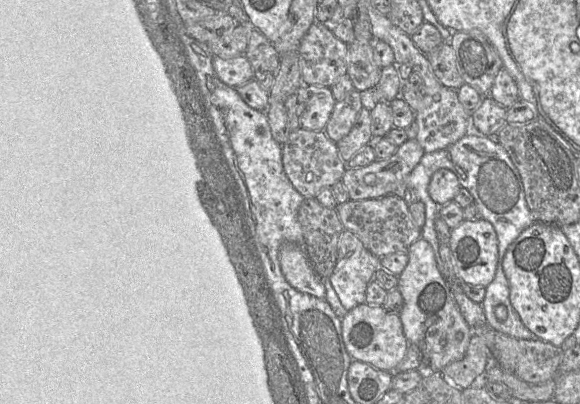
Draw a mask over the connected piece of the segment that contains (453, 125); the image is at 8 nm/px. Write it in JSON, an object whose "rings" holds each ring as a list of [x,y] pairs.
{"rings":[[[442,87],[435,96],[424,95],[424,108],[415,112],[415,139],[426,153],[439,151],[455,143],[470,131],[469,114],[458,98],[457,90]]]}

